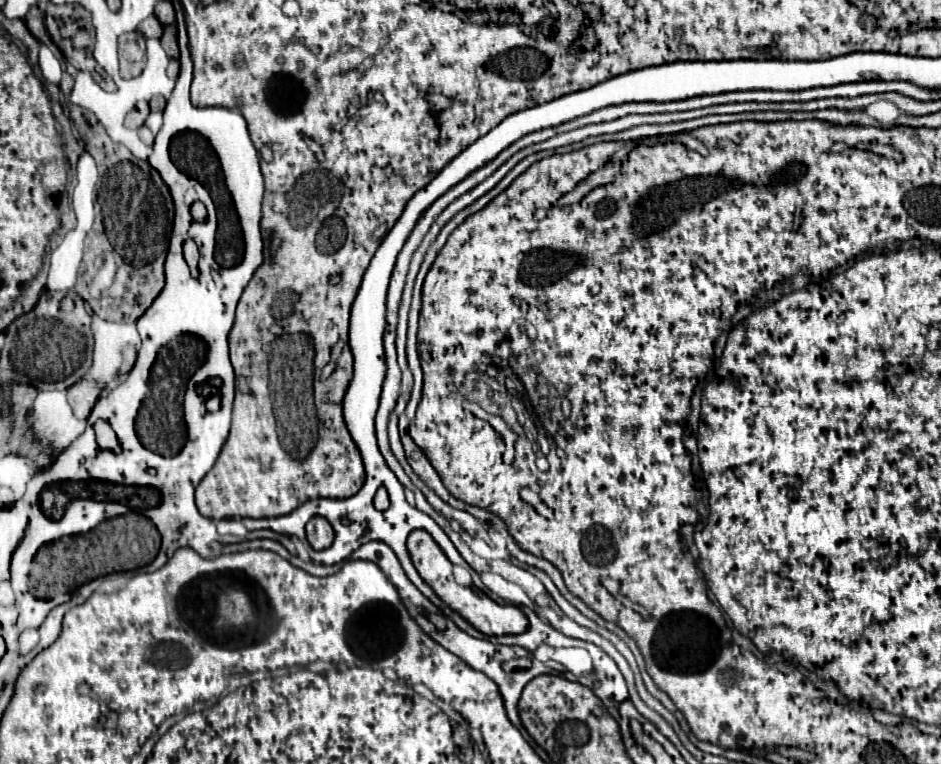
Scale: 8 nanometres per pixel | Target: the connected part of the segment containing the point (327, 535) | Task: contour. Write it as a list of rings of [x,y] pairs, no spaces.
[[[313,516],[307,522],[307,540],[309,540],[311,548],[325,550],[325,548],[329,548],[333,544],[333,538],[335,538],[335,532],[333,532],[331,524],[327,522],[327,518]]]

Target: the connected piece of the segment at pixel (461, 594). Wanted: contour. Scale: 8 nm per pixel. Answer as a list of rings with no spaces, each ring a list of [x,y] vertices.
[[[413,530],[407,538],[407,550],[411,554],[411,560],[419,572],[419,576],[433,588],[433,592],[455,612],[459,612],[467,622],[471,622],[479,632],[487,636],[503,636],[503,634],[521,634],[525,630],[525,614],[513,604],[497,604],[493,602],[485,592],[473,588],[473,586],[459,586],[453,578],[453,564],[443,554],[443,550],[437,546],[437,542],[427,534],[425,530]]]

